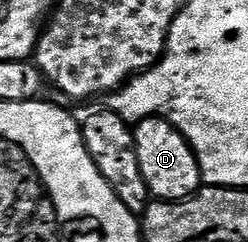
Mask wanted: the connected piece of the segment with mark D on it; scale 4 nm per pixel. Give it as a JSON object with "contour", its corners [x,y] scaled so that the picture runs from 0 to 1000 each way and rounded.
{"contour":[[[597,483],[548,504],[536,587],[560,657],[560,707],[577,707],[577,740],[629,826],[734,831],[815,777],[810,694],[778,612],[685,500],[653,483]]]}

